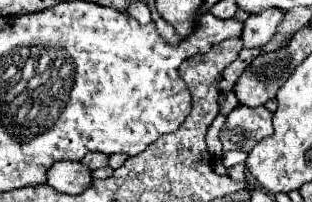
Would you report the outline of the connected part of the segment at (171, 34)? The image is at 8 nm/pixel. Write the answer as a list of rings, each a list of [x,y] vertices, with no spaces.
[[[162,18],[155,21],[156,28],[160,35],[170,44],[178,44],[181,40],[174,28]]]

